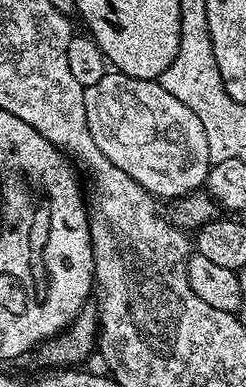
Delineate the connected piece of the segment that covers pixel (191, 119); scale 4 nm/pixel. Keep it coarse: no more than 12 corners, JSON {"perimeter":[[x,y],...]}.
{"perimeter":[[158,81],[84,87],[97,149],[150,195],[206,184],[205,125]]}

